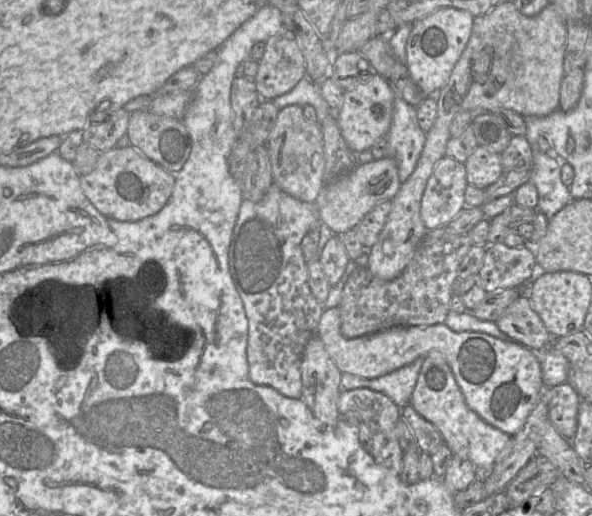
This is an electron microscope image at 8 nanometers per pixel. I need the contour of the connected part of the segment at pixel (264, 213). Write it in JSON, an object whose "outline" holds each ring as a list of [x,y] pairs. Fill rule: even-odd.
{"outline":[[[272,184],[260,202],[243,199],[229,248],[230,274],[243,301],[248,320],[249,377],[254,384],[272,387],[293,399],[301,399],[302,356],[309,339],[316,335],[324,310],[309,287],[308,267],[301,249],[303,237],[317,222],[321,220],[315,202],[300,201]]]}

